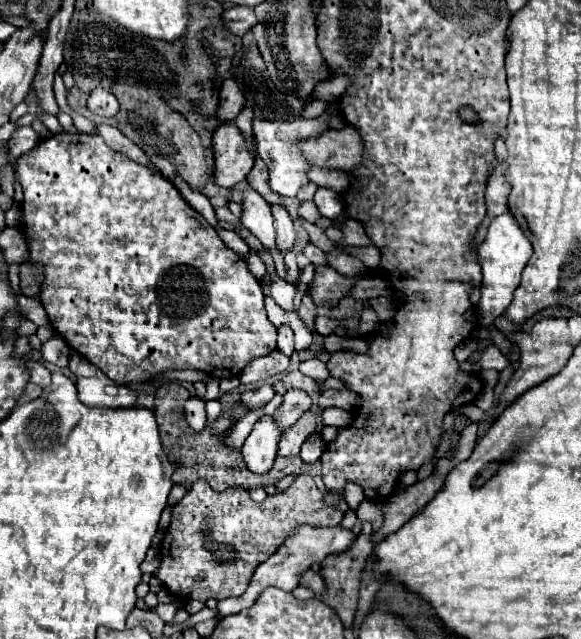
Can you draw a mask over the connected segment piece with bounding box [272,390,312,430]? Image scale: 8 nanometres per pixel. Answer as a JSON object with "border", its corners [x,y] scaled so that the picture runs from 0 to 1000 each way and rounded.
{"border":[[[496,610],[468,654],[475,657],[475,664],[482,664],[482,673],[496,673],[520,651],[520,642],[534,642],[534,635],[537,626],[523,610]]]}

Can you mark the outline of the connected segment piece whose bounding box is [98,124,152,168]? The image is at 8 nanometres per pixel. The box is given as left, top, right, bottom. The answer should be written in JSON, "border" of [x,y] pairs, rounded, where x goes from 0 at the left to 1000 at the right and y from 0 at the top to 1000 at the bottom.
{"border":[[[172,194],[172,197],[169,197],[169,210],[176,210],[179,222],[182,222],[193,235],[200,235],[200,238],[207,238],[207,241],[217,241],[217,244],[227,247],[231,254],[262,263],[262,257],[258,257],[258,250],[251,247],[251,241],[248,241],[234,225],[227,225],[227,222],[203,203],[203,200]]]}

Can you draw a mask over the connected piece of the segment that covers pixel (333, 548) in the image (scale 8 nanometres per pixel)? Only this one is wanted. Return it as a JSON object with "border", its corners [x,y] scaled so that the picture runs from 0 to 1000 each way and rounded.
{"border":[[[516,823],[516,826],[509,826],[509,833],[503,833],[503,839],[496,842],[496,848],[489,848],[478,858],[478,864],[472,864],[454,883],[448,883],[448,889],[434,901],[434,911],[430,911],[427,923],[417,933],[403,933],[403,936],[375,942],[375,961],[386,967],[386,964],[406,961],[406,958],[413,958],[420,951],[430,951],[441,942],[441,936],[448,933],[448,926],[454,926],[465,917],[485,920],[492,926],[503,926],[513,917],[516,898],[523,892],[530,892],[537,879],[554,879],[565,867],[596,861],[606,848],[609,848],[606,833],[592,829],[585,823],[578,823],[578,826],[537,826],[537,823]]]}

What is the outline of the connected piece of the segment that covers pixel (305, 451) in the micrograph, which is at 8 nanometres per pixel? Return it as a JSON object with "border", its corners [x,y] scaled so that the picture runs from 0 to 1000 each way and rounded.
{"border":[[[537,679],[527,692],[523,692],[523,701],[516,701],[516,717],[527,723],[527,726],[544,726],[558,707],[561,695],[558,689],[551,685],[551,679]]]}

